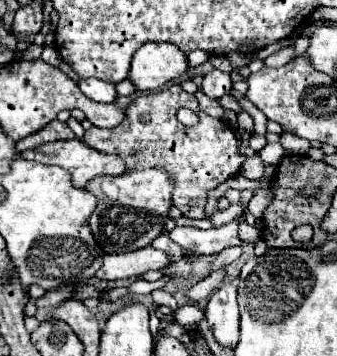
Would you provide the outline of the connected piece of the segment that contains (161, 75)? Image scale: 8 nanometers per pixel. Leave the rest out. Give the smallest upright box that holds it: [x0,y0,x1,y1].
[130,42,188,90]

